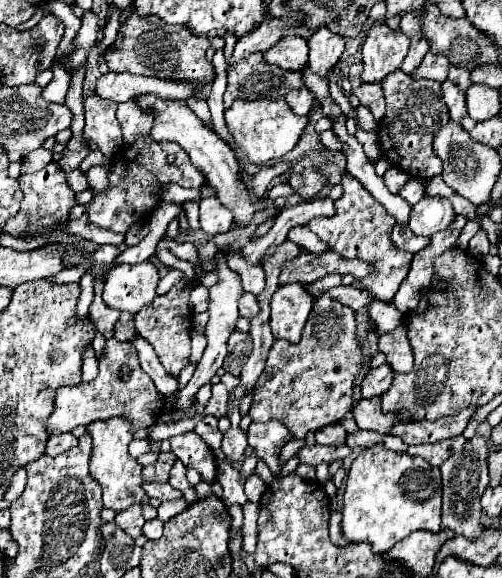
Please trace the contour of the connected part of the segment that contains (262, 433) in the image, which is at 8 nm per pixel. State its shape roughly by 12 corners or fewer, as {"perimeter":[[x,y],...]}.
{"perimeter":[[279,420],[253,422],[249,446],[279,472],[281,446],[291,438]]}

